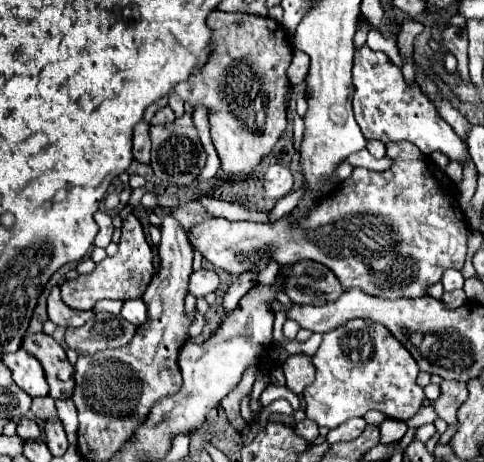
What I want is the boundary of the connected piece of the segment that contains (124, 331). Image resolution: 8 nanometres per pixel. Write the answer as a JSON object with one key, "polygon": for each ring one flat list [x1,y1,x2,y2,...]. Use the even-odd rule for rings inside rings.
{"polygon":[[96,313,84,327,66,329,66,343,80,355,92,355,106,347,128,345,136,329,120,315]]}

